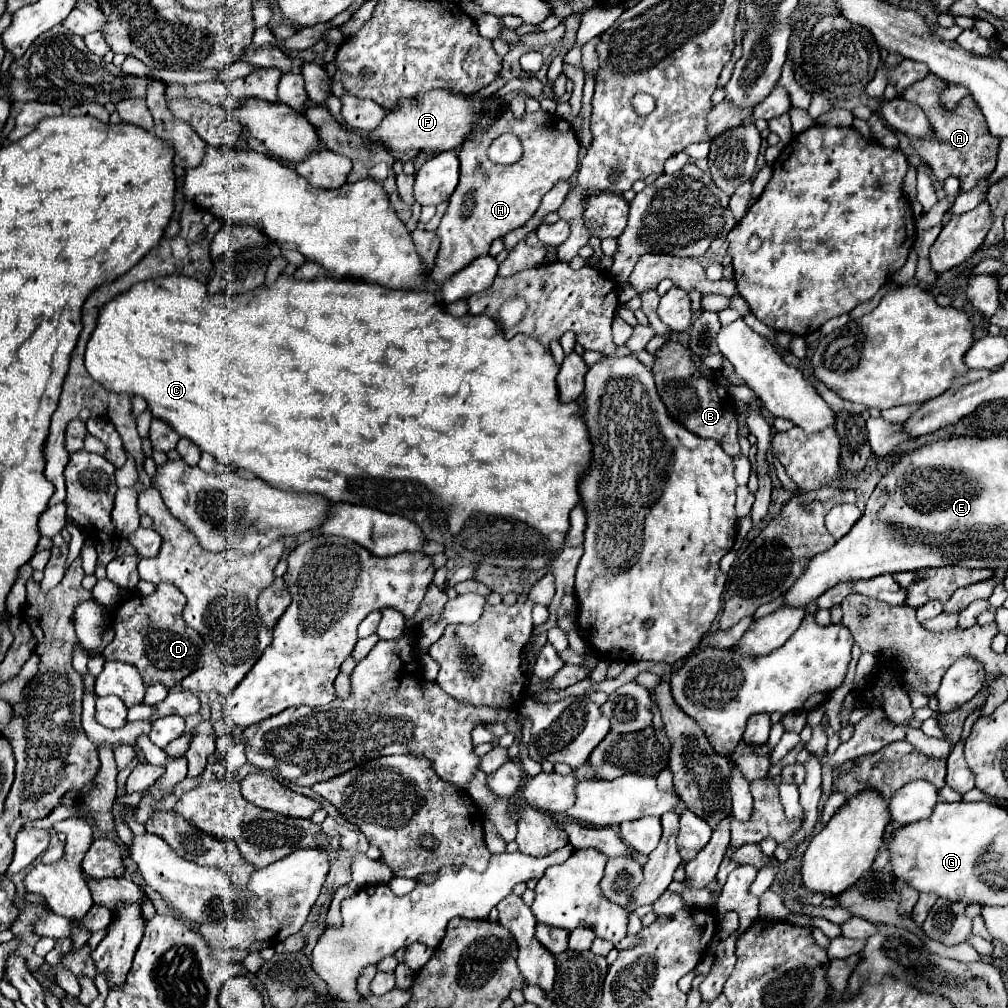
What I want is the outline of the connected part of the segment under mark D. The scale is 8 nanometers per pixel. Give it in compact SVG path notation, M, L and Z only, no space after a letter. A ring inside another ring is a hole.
M162 583L156 587L156 593L150 597L130 595L118 605L112 629L116 631L110 647L104 649L106 661L126 661L138 667L142 681L164 683L166 687L174 687L186 675L200 669L204 665L202 649L204 641L198 631L190 629L182 619L182 609L186 605L186 597L178 591L178 587L170 583Z

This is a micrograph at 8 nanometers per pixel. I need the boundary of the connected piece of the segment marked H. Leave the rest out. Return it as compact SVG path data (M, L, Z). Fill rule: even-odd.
M504 107L490 129L466 139L458 149L460 183L452 193L448 211L436 231L440 237L440 251L430 271L432 281L442 285L450 275L486 255L494 239L500 239L512 229L522 227L536 213L542 197L558 181L568 181L574 175L578 167L578 149L580 145L570 123L542 109L536 113L526 113L522 119L514 119L512 111ZM502 133L514 133L524 147L522 159L508 167L496 165L486 157L490 143Z

